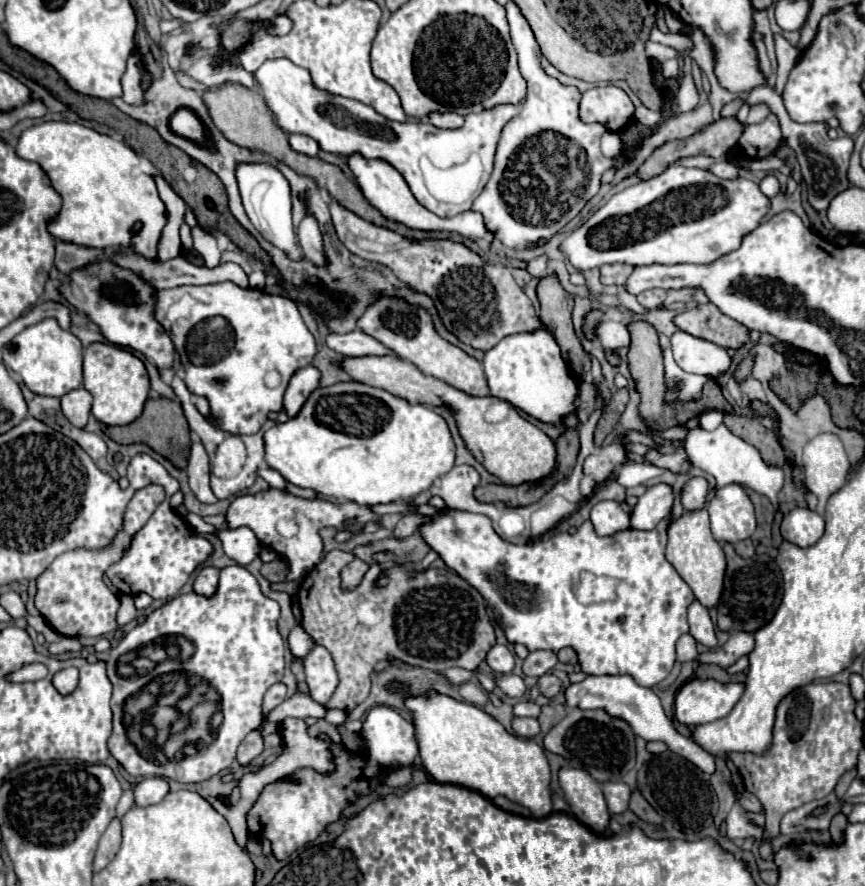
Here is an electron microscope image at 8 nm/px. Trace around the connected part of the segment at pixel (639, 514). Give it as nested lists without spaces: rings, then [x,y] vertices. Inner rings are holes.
[[[657,483],[639,497],[639,503],[631,513],[633,529],[653,529],[661,519],[665,519],[673,509],[673,487],[667,483]]]

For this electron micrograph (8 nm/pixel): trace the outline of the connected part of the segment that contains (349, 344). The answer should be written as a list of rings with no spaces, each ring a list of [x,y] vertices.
[[[351,331],[347,335],[337,335],[331,333],[327,337],[327,345],[345,355],[345,357],[385,357],[385,355],[395,355],[391,349],[385,349],[385,345],[381,345],[377,339],[369,337],[363,331]]]

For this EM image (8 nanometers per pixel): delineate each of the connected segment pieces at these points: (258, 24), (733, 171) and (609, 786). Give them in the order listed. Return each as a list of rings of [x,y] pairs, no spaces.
[[[279,13],[279,15],[275,15],[275,17],[267,19],[267,21],[253,21],[251,33],[257,33],[263,27],[267,27],[269,33],[273,33],[273,35],[285,35],[293,27],[293,21],[289,21],[289,15]]]
[[[719,161],[709,171],[713,171],[717,177],[723,177],[723,179],[735,179],[735,177],[739,177],[737,165],[733,165],[729,161]]]
[[[605,783],[603,793],[605,793],[611,815],[617,815],[617,813],[623,813],[629,809],[631,789],[625,783]]]

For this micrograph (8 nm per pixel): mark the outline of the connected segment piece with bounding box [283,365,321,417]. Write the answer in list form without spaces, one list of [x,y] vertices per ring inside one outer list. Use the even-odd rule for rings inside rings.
[[[307,365],[303,369],[299,369],[287,387],[285,393],[285,413],[289,417],[297,417],[297,413],[301,411],[301,405],[305,405],[305,401],[309,399],[309,393],[313,393],[313,389],[317,389],[321,383],[321,371],[313,365]]]

